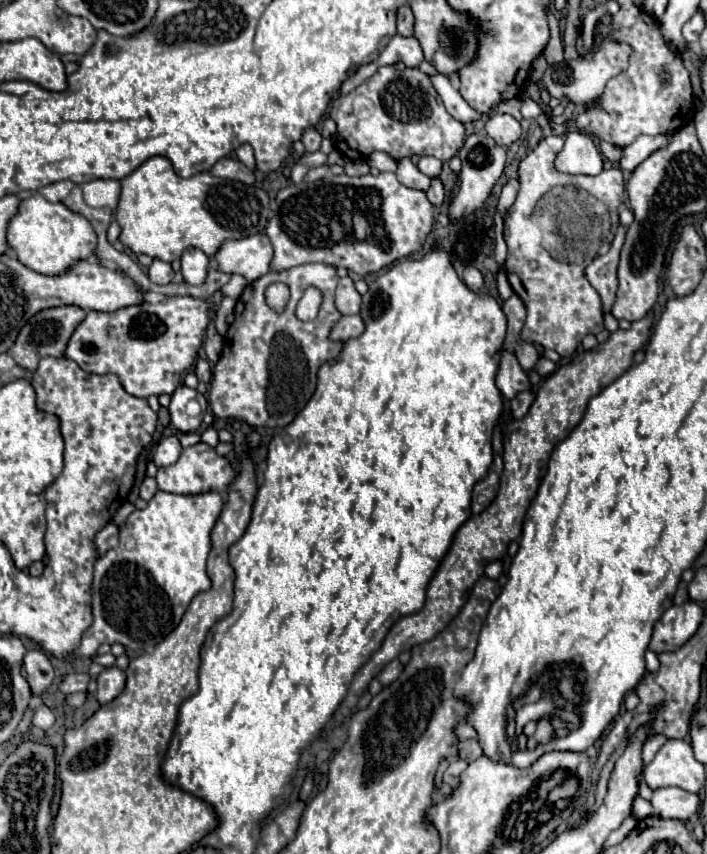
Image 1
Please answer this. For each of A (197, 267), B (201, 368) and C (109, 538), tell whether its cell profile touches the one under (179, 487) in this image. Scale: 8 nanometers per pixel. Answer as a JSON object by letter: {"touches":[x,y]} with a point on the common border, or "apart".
{"A":"apart","B":"apart","C":"apart"}

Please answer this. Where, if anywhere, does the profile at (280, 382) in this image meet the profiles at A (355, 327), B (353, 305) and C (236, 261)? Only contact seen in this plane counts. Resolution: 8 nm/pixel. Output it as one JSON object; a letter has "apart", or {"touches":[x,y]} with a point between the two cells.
{"A":{"touches":[332,329]},"B":{"touches":[334,298]},"C":{"touches":[260,277]}}

